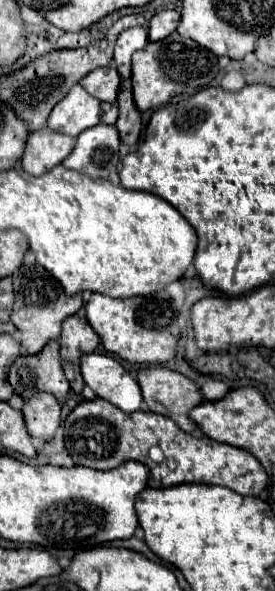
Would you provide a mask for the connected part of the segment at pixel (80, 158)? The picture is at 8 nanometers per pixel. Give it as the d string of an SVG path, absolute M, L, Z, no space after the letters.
M105 123L89 127L77 137L75 149L63 159L63 165L91 179L107 179L119 165L119 133Z

